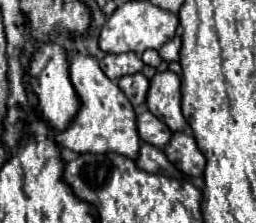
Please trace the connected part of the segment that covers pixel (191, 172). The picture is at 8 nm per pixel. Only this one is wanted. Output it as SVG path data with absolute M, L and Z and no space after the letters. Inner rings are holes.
M174 132L172 140L164 148L164 152L168 154L168 160L178 170L182 170L186 176L190 176L190 178L202 176L206 158L198 150L198 146L196 146L196 142L194 142L192 136L188 136L184 132Z

